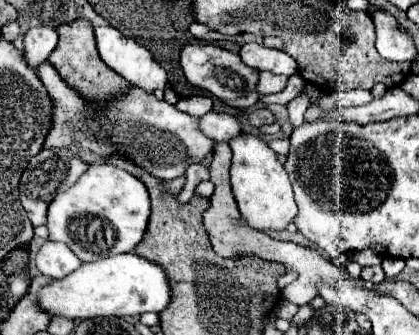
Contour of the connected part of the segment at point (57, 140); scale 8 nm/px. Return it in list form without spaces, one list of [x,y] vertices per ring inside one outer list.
[[[42,62],[34,72],[46,88],[54,108],[52,128],[44,140],[44,148],[68,148],[76,158],[90,166],[120,156],[160,180],[182,176],[190,164],[202,162],[214,148],[214,142],[200,134],[196,126],[198,118],[180,112],[176,106],[158,100],[154,94],[148,94],[134,84],[128,84],[120,98],[112,96],[106,104],[94,104],[82,98],[78,90],[70,88],[50,62]]]

